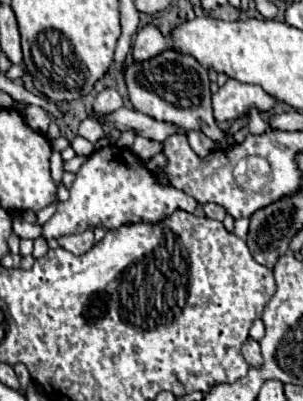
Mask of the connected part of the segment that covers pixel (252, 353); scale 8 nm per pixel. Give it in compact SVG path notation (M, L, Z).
M249 339L245 345L243 345L243 355L245 355L245 361L251 365L251 367L261 367L263 365L263 357L261 357L261 349L259 349L259 343Z

